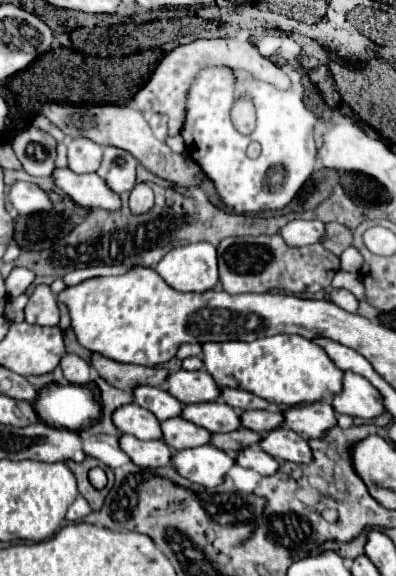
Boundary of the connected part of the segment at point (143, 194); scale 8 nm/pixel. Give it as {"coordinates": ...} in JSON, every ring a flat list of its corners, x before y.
{"coordinates":[[138,183,132,193,130,193,130,199,128,199,128,205,130,205,130,211,132,215,142,215,142,213,148,213,154,205,154,195,152,195,152,189,148,183]]}

